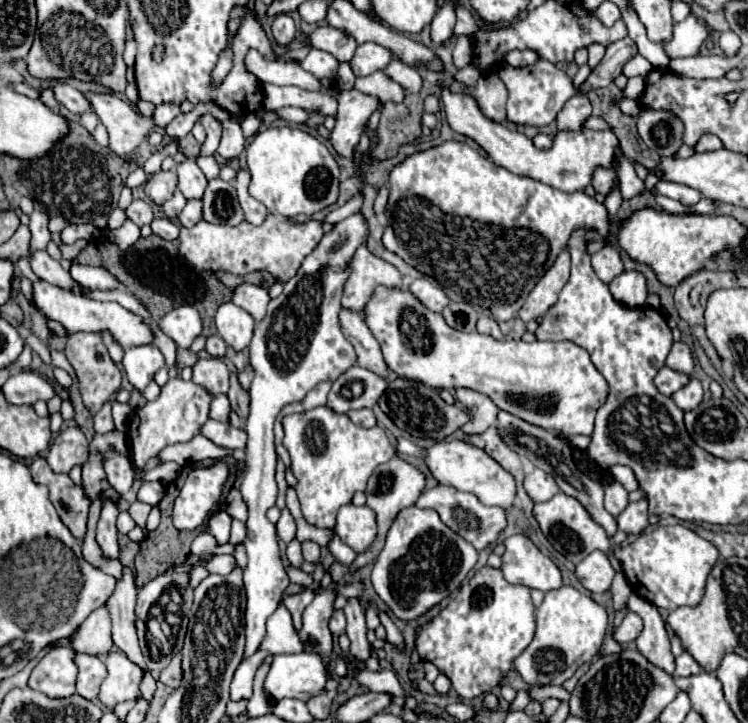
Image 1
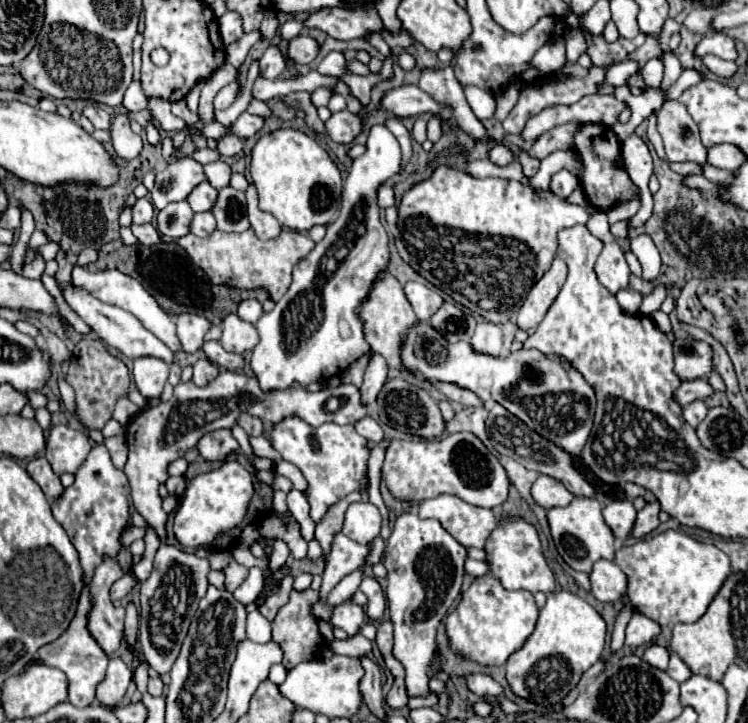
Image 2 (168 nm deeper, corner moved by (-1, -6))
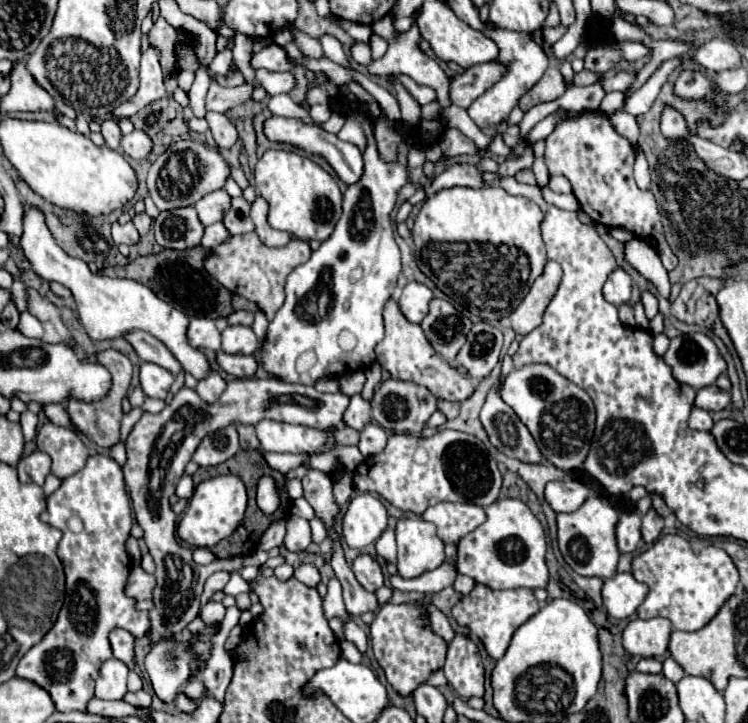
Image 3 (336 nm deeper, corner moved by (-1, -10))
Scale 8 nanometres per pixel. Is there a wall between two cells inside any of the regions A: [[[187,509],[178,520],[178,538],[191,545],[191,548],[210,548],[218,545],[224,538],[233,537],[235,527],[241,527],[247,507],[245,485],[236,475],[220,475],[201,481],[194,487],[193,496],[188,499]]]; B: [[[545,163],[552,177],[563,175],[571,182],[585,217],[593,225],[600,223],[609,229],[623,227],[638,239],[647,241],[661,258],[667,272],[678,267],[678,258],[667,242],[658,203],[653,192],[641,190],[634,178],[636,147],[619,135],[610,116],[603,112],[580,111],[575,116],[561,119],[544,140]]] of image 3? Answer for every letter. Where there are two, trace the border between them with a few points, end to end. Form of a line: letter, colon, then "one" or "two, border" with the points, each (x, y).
A: one
B: one

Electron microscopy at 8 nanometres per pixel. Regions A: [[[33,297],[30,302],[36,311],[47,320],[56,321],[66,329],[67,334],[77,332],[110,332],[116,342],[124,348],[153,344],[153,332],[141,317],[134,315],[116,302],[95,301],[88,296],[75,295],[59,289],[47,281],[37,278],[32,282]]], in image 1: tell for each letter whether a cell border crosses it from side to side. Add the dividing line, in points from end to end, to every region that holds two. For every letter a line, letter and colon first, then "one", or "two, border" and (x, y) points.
A: one

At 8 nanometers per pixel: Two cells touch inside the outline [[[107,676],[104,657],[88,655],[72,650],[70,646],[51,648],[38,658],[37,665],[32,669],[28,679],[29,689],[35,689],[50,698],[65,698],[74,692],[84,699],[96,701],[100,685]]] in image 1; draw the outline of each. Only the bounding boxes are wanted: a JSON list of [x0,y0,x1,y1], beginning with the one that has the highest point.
[[28,647,78,698],[73,650,107,701]]

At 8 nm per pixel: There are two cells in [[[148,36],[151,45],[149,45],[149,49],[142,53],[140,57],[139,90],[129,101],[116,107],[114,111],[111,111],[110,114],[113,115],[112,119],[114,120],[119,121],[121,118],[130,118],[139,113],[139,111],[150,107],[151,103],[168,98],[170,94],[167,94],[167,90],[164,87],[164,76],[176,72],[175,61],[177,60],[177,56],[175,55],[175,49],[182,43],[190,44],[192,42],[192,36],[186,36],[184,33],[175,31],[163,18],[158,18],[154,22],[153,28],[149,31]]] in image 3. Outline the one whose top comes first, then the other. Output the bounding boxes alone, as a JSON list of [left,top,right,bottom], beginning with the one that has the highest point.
[[148,18,192,76],[111,45,170,121]]

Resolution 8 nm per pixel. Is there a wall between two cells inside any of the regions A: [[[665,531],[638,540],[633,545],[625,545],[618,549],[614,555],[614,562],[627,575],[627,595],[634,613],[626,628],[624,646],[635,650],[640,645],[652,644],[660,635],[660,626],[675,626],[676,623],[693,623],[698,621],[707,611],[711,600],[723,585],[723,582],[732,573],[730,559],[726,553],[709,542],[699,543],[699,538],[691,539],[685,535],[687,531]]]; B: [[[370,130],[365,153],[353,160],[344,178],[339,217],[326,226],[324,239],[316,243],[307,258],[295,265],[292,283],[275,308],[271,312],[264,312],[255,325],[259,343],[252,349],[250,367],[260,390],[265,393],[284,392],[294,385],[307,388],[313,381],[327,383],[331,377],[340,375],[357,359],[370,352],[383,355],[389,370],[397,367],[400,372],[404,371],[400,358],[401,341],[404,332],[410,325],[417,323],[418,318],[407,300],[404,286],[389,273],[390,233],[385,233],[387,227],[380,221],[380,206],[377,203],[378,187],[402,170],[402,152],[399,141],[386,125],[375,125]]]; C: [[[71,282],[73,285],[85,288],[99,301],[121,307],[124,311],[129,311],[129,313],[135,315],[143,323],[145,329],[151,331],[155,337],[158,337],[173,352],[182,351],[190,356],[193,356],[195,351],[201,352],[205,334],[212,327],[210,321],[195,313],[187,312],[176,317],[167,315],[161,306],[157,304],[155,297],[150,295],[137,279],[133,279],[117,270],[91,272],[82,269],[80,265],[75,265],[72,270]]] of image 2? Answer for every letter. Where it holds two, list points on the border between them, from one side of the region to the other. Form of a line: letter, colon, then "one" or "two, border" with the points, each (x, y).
A: two, border (634, 612), (641, 612), (654, 620), (659, 626)
B: two, border (387, 270), (382, 270), (375, 277), (355, 312), (361, 324), (363, 338), (370, 351)
C: two, border (175, 317), (175, 334), (181, 350)

